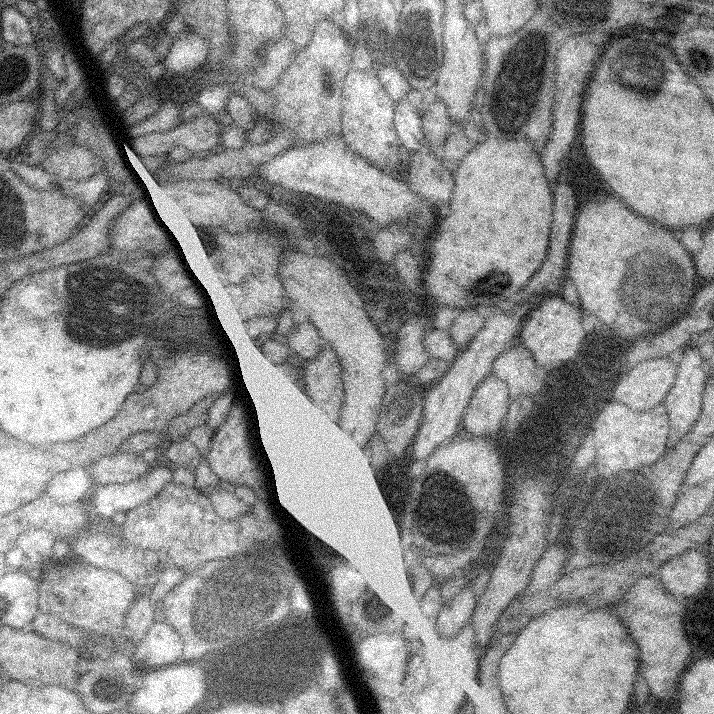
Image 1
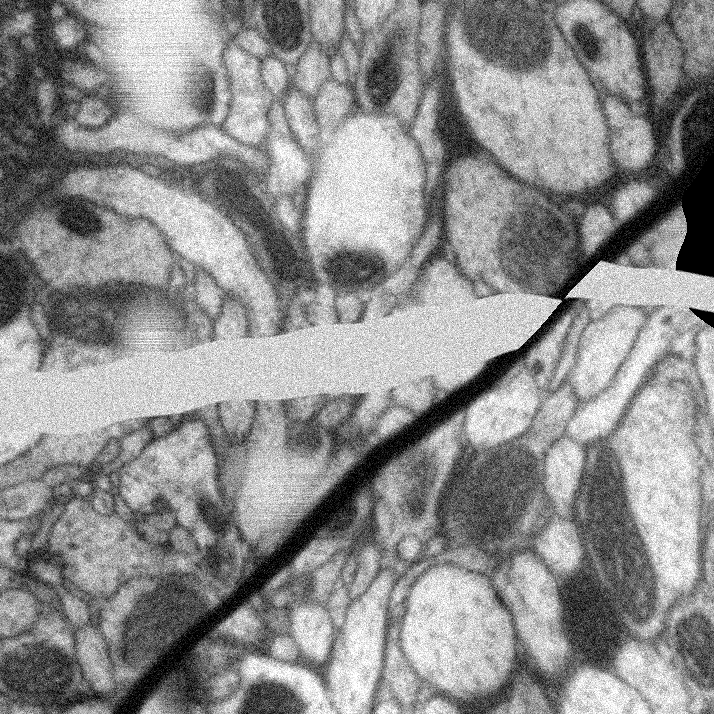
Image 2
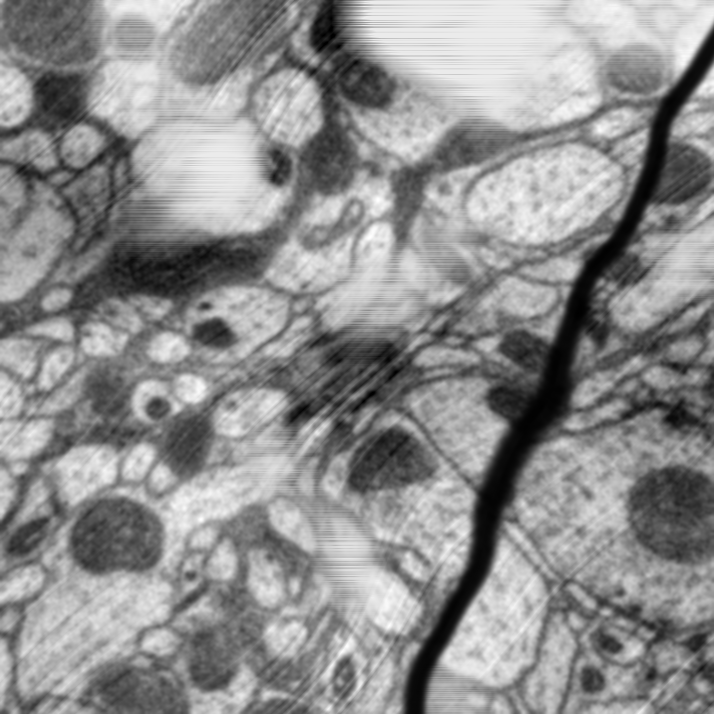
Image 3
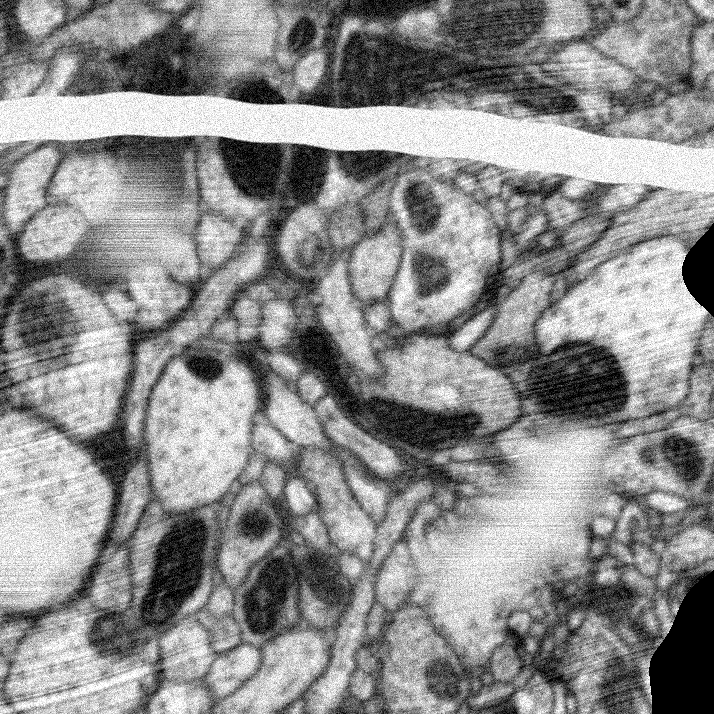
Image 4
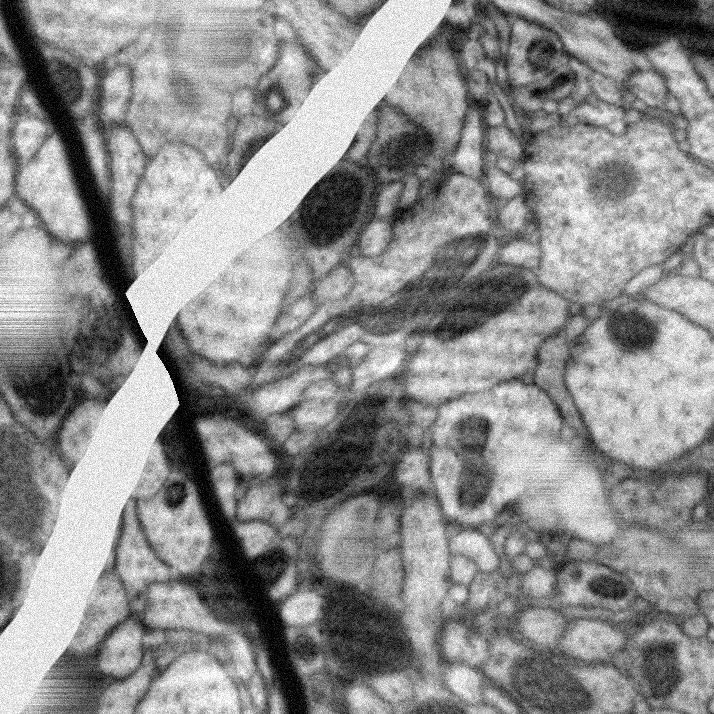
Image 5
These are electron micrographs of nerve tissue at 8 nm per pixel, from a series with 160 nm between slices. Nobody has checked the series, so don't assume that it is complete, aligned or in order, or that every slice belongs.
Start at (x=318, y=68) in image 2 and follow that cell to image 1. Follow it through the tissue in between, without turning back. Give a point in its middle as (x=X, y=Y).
(x=436, y=123)

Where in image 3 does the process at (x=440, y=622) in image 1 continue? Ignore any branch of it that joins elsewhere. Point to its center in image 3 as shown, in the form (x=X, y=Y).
(x=100, y=340)

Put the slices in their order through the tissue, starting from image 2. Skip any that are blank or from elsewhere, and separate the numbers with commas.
2, 1, 4, 5, 3

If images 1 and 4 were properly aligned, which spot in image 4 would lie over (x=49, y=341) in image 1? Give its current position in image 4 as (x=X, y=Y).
(x=643, y=337)

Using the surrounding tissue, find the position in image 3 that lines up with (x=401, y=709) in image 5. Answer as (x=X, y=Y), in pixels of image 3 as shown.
(x=136, y=507)

